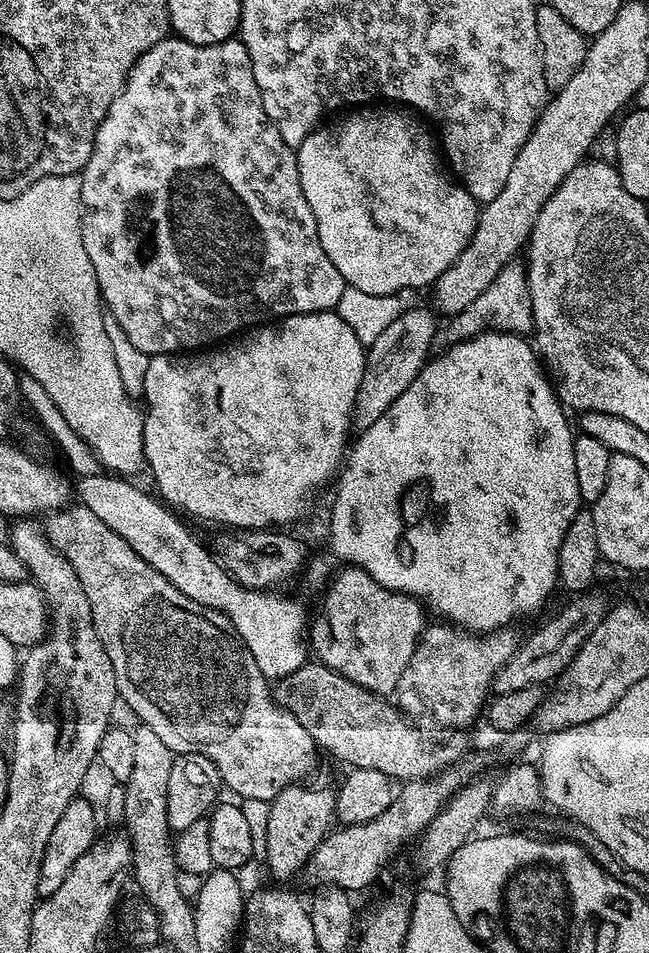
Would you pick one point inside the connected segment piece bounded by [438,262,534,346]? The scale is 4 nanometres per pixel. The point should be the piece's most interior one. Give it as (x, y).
(506, 305)

